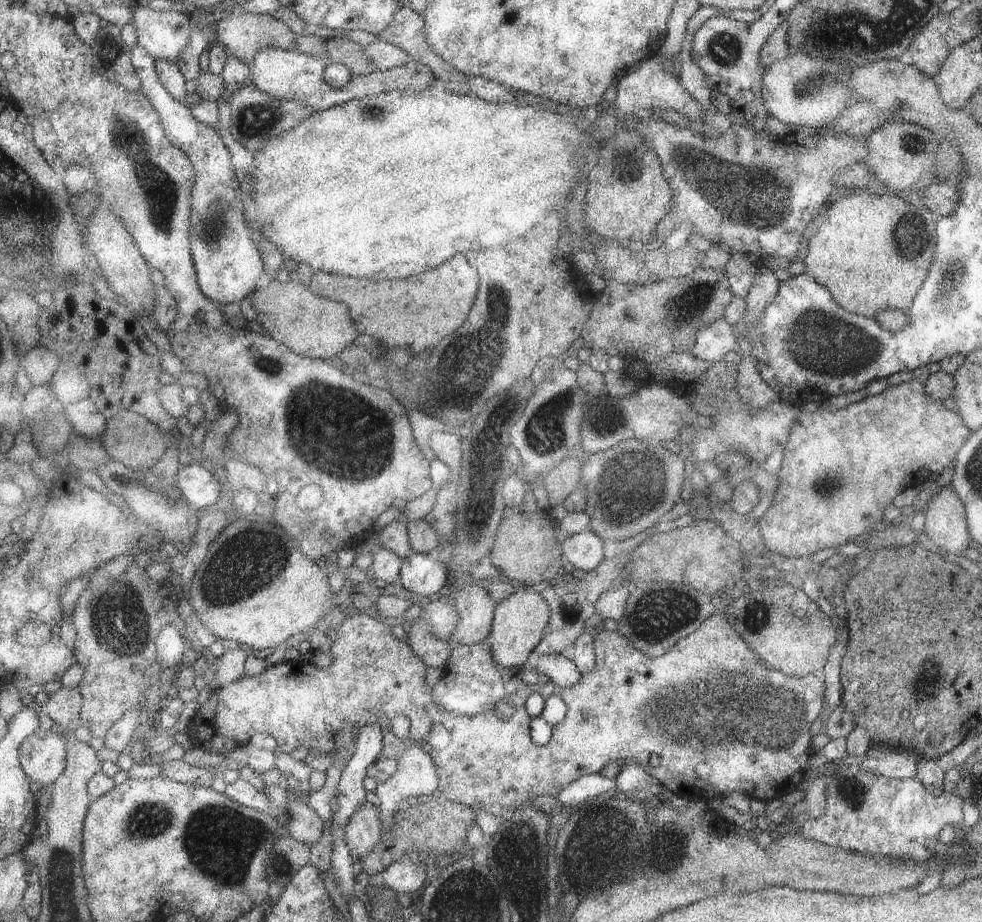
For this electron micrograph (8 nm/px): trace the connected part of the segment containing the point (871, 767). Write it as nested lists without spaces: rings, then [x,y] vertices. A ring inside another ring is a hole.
[[[891,750],[885,758],[869,758],[863,762],[862,769],[870,771],[874,776],[883,775],[892,779],[913,778],[917,770],[917,762],[913,760],[913,756],[903,750]]]

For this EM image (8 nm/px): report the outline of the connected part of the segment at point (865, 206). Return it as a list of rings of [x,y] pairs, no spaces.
[[[869,190],[861,196],[849,196],[835,197],[834,203],[825,207],[823,211],[816,217],[817,220],[812,223],[811,230],[809,231],[809,244],[807,246],[807,255],[803,261],[805,265],[805,274],[810,278],[813,278],[814,282],[817,282],[820,286],[823,286],[827,290],[827,293],[831,296],[831,300],[849,313],[863,316],[867,319],[872,319],[877,312],[881,310],[895,310],[900,309],[904,311],[909,309],[917,290],[921,288],[925,276],[933,262],[933,250],[935,250],[935,222],[938,221],[939,217],[931,214],[924,206],[912,206],[901,199],[901,195],[898,196],[887,196],[877,190]]]

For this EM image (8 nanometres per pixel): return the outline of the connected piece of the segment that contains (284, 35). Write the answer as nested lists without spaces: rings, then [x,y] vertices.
[[[237,11],[227,12],[229,16],[223,16],[217,20],[216,41],[222,45],[228,54],[232,54],[243,64],[251,65],[254,62],[255,54],[266,48],[282,48],[286,51],[299,51],[299,40],[297,34],[279,19],[271,17],[269,14],[251,14]]]

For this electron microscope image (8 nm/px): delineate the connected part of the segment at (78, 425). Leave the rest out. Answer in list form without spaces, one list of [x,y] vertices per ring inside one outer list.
[[[89,398],[79,400],[75,404],[69,404],[65,416],[73,424],[73,428],[79,434],[83,434],[83,439],[103,438],[103,434],[105,434],[105,416],[97,410],[97,406]]]

